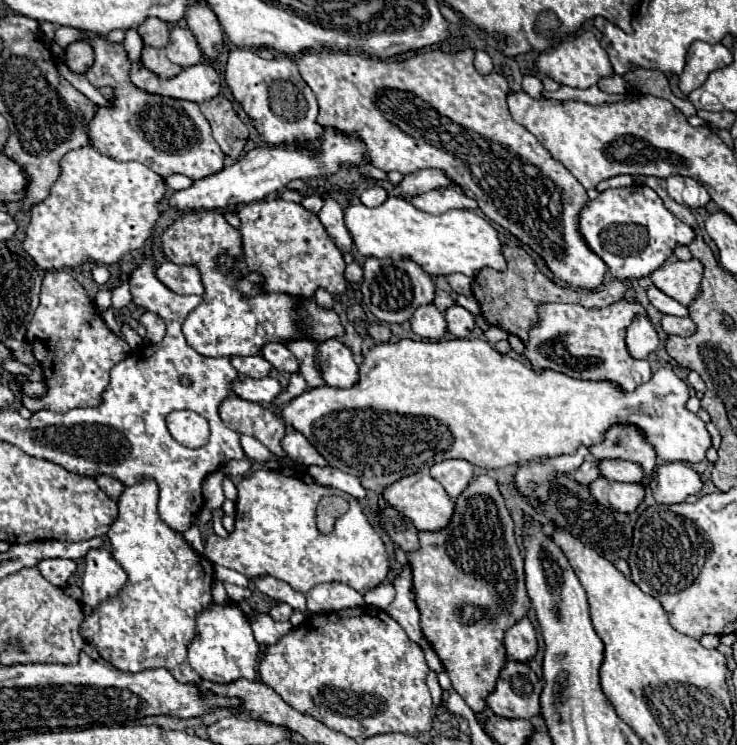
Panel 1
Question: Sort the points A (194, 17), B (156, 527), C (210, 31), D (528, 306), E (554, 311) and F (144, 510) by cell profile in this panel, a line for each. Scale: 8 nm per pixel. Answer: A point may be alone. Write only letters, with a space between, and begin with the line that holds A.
A C
B F
D
E

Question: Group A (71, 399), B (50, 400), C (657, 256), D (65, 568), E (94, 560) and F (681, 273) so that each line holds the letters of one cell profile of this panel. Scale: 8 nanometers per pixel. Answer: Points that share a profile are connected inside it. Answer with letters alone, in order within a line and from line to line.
A B
C
D
E
F

